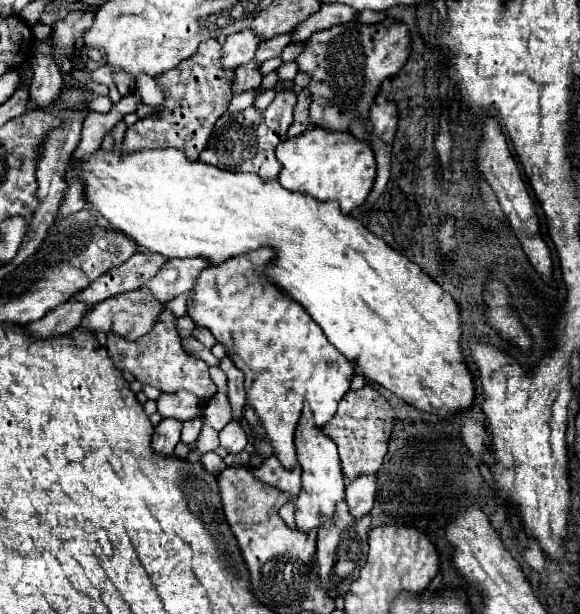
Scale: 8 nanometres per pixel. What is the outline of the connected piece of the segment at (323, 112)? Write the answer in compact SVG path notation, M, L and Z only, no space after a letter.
M349 21L345 25L335 25L331 29L311 35L303 53L297 57L299 71L305 71L311 75L311 85L309 85L309 91L313 97L311 121L315 125L321 125L333 131L347 131L351 121L367 119L369 107L373 105L373 99L381 87L381 81L397 75L399 69L407 63L409 53L411 53L411 33L405 23L365 25L359 21Z

